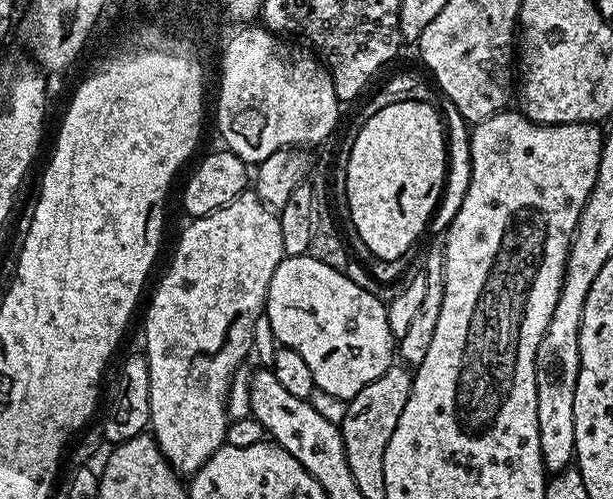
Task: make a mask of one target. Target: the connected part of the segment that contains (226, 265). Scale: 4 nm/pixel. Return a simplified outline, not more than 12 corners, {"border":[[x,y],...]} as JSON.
{"border":[[193,219],[146,310],[150,425],[193,476],[226,442],[280,220]]}

